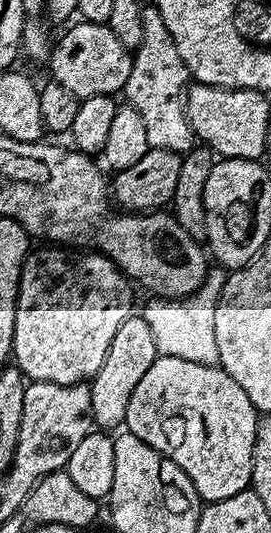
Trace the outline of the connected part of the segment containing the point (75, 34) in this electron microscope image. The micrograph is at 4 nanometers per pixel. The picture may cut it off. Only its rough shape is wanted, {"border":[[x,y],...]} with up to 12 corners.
{"border":[[104,23],[54,42],[50,76],[77,98],[126,87],[132,54]]}

